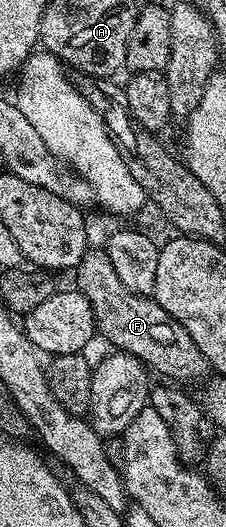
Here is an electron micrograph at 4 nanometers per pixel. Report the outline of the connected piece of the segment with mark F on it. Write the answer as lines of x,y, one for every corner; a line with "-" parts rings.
87,248
82,262
78,264
76,276
78,292
90,301
97,332
101,336
103,333
114,344
111,346
115,350
139,357
155,374
163,373
171,377
166,379
174,383
186,383
182,381
190,381
193,377
208,373
206,357
200,347
192,343
192,335
188,335
188,331
184,331
184,327
180,327
180,323
172,319
172,315
168,315
168,311
164,311
164,307
160,307
153,296
142,297
139,293
128,291
128,287
120,283
105,248

